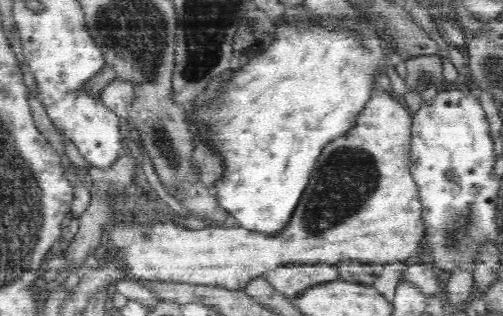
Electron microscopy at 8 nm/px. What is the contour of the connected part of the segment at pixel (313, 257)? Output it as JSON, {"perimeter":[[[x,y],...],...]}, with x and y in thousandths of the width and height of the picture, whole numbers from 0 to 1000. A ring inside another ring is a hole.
{"perimeter":[[[748,288],[736,307],[736,316],[728,323],[728,335],[724,335],[720,354],[704,373],[704,399],[688,424],[664,437],[664,443],[658,443],[640,468],[638,491],[622,528],[608,601],[590,646],[581,690],[577,690],[575,709],[569,709],[567,728],[553,734],[551,744],[523,744],[521,737],[497,731],[475,715],[463,722],[408,718],[402,728],[378,728],[372,712],[358,722],[358,715],[342,706],[274,709],[266,703],[266,709],[252,709],[239,703],[227,712],[225,722],[219,722],[219,728],[211,728],[209,756],[199,794],[211,794],[213,782],[231,788],[231,804],[223,804],[223,810],[235,816],[235,829],[249,851],[249,877],[262,886],[340,889],[408,905],[437,905],[455,918],[485,918],[501,886],[521,877],[531,858],[559,845],[569,832],[636,829],[666,842],[670,832],[684,826],[712,826],[720,835],[736,832],[761,842],[773,832],[807,829],[813,816],[833,804],[841,747],[839,642],[835,642],[831,620],[831,585],[823,579],[819,547],[815,547],[815,519],[819,519],[819,503],[815,503],[815,351],[809,332],[781,294]]]}

